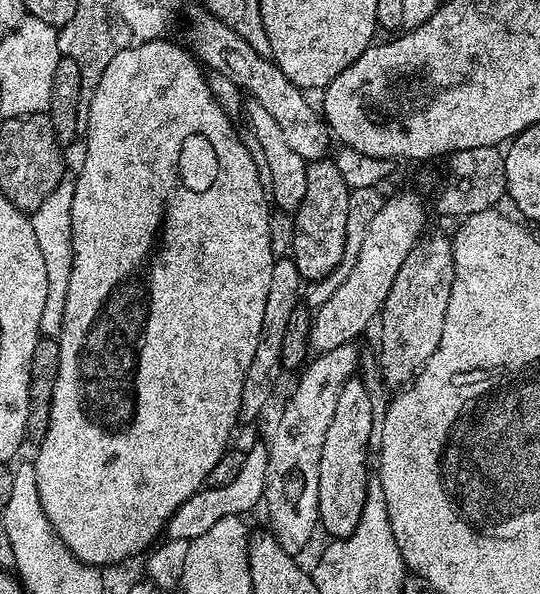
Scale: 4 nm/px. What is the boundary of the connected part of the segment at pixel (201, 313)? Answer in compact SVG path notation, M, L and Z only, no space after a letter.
M150 39L127 45L115 53L107 69L103 69L95 93L87 101L87 114L83 119L85 160L81 163L81 172L76 172L75 201L71 201L71 281L67 285L67 301L63 304L57 372L53 375L53 392L49 395L49 424L45 427L37 459L32 460L39 501L55 533L76 559L98 569L121 563L140 551L148 552L162 538L175 509L206 486L215 461L219 461L230 446L233 426L239 423L244 377L258 348L275 260L273 239L269 236L271 203L246 141L237 136L228 113L217 104L205 80L206 72L192 50L165 42L169 41Z

